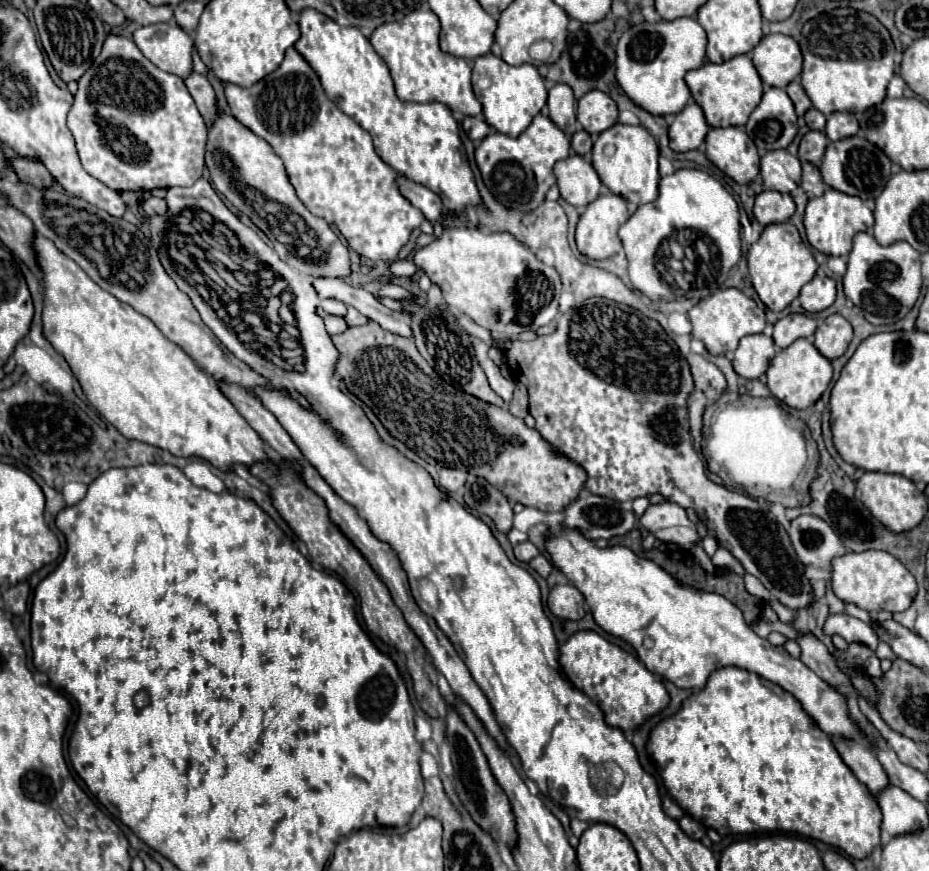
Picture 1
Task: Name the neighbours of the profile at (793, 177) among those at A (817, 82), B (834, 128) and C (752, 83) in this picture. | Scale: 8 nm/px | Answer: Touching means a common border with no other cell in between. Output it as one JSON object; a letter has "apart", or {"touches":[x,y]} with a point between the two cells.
{"A":"apart","B":"apart","C":"apart"}

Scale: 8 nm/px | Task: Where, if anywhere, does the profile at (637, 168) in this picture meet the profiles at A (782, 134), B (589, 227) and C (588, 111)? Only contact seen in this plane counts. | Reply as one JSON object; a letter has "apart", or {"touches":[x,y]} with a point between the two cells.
{"A":"apart","B":{"touches":[612,191]},"C":{"touches":[605,129]}}

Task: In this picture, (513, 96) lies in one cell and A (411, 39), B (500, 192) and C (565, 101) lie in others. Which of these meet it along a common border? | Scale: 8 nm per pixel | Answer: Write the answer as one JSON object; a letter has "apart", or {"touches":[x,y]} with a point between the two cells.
{"A":{"touches":[473,89]},"B":{"touches":[517,135]},"C":{"touches":[547,94]}}

